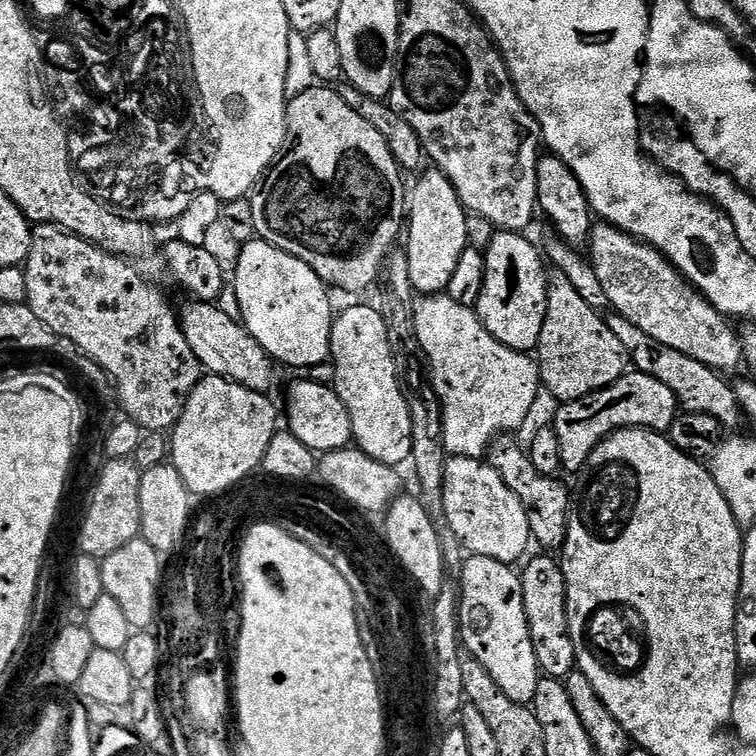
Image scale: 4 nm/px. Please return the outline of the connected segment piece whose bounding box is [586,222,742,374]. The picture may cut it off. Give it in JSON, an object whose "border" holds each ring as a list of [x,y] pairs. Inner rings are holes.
{"border":[[[612,222],[593,223],[586,241],[587,248],[592,269],[594,274],[598,274],[598,282],[606,294],[611,311],[638,330],[642,330],[642,334],[646,334],[653,345],[676,350],[678,354],[704,364],[717,374],[729,374],[728,372],[734,371],[736,367],[741,367],[740,343],[737,333],[732,333],[728,326],[729,321],[720,315],[720,309],[713,307],[711,300],[705,299],[703,292],[696,291],[695,287],[681,276],[680,270],[657,248],[645,244],[623,228],[617,228]]]}

